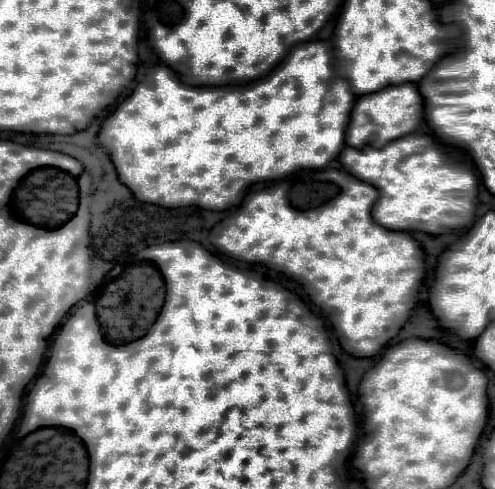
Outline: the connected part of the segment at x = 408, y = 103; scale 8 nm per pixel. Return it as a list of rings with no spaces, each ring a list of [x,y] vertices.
[[[415,84],[387,86],[379,92],[357,98],[345,132],[345,144],[357,150],[363,150],[367,144],[375,142],[375,148],[381,148],[393,142],[393,138],[401,138],[405,134],[415,132],[415,128],[421,122],[421,116],[423,116],[423,98]]]

